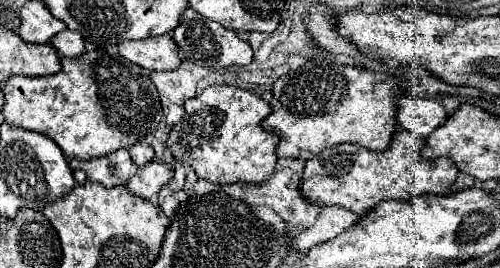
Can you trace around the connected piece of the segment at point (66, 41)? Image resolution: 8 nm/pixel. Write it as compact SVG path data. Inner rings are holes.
M70 29L60 31L58 35L54 35L50 43L56 47L56 51L58 51L62 57L78 57L78 55L82 55L82 53L86 51L86 49L84 49L84 39L82 39L82 35L80 35L80 33L74 33L74 31L70 31Z

